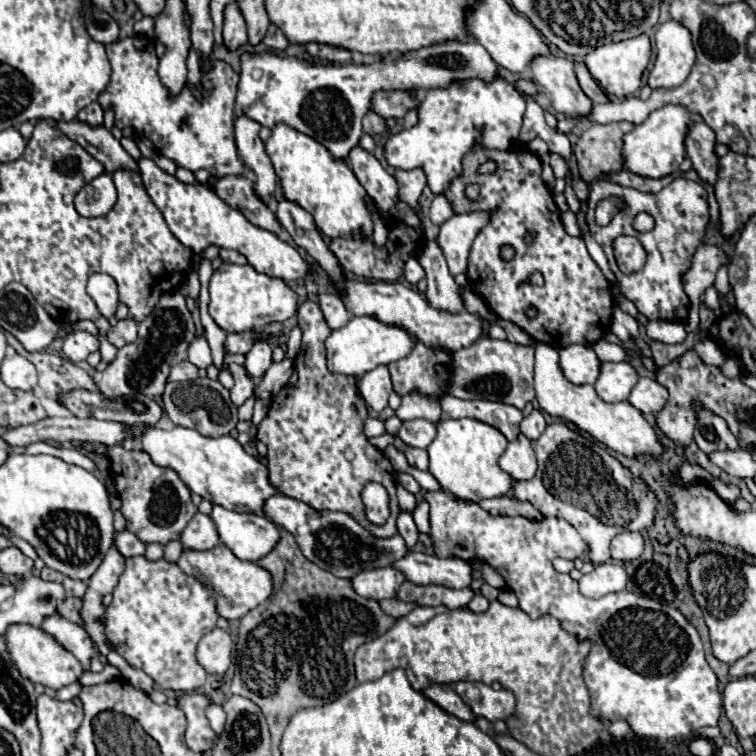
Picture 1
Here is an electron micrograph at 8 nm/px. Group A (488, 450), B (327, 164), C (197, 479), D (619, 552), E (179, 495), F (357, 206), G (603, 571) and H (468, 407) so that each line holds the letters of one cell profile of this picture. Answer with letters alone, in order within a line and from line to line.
A
B F
C
D
E
G
H

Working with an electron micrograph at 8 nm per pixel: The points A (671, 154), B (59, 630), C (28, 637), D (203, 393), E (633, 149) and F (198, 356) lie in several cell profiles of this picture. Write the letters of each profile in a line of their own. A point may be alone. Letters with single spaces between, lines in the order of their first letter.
A E
B
C
D
F

